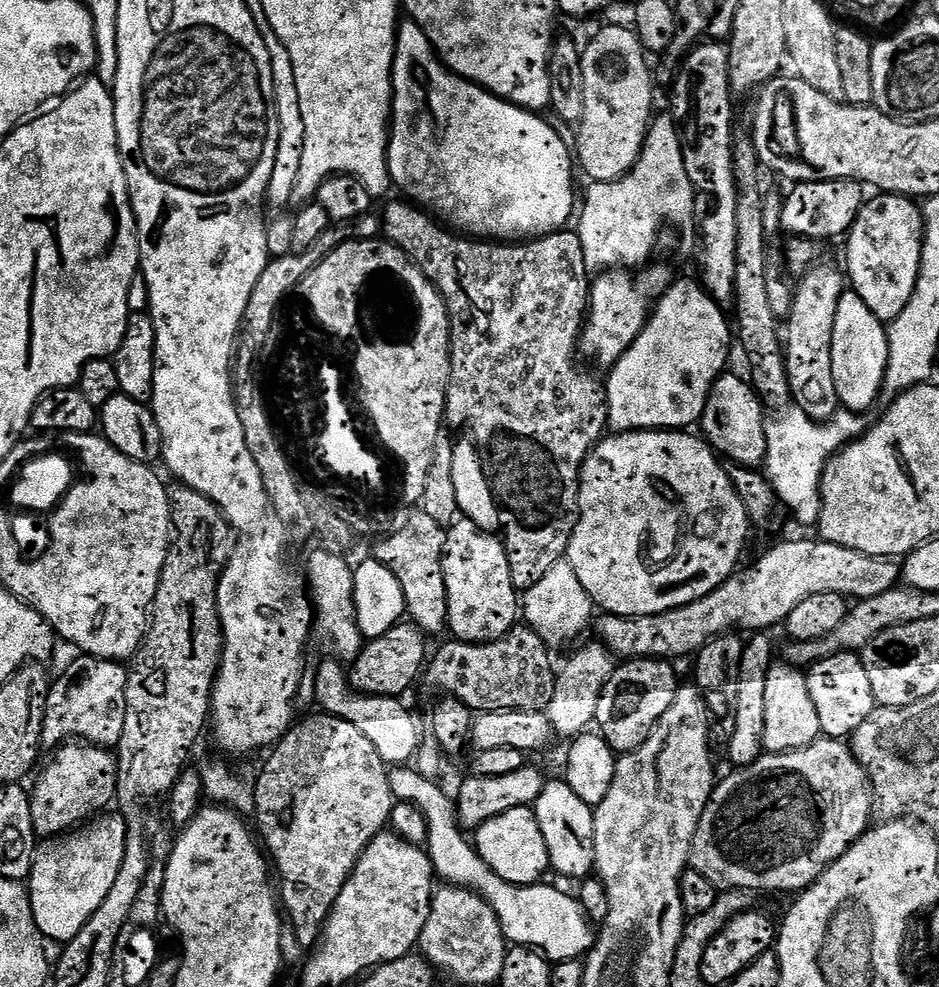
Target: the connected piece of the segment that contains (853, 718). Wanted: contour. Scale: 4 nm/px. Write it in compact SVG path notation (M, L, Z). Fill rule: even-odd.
M839 652L820 660L807 669L806 675L810 696L814 698L814 707L818 710L820 730L825 737L833 740L851 737L878 707L874 689L870 687L870 677L866 675L866 666L857 653Z

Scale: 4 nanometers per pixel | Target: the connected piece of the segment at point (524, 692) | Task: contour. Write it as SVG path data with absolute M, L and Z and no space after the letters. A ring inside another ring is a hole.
M517 626L512 629L511 632L507 632L500 640L495 640L489 644L461 644L459 642L451 642L452 644L444 644L436 652L436 657L431 657L430 663L426 668L426 680L433 684L436 688L445 688L443 691L449 696L458 698L461 700L467 708L475 710L477 713L481 712L493 712L494 710L506 710L507 708L520 708L524 712L538 712L547 709L550 698L554 698L554 686L556 685L556 673L557 669L552 668L552 660L550 655L550 649L545 644L544 639L533 632L531 628L527 626Z

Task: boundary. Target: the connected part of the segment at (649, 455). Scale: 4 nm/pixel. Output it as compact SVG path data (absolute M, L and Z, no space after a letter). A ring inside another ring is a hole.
M641 430L639 432L621 432L608 434L589 452L580 467L580 510L576 517L576 529L568 543L566 559L574 566L578 582L586 586L593 605L597 609L614 616L653 616L686 606L706 594L710 594L719 584L727 582L729 576L737 571L736 563L744 552L744 543L748 540L750 521L742 498L738 498L736 487L732 484L729 469L722 463L721 457L699 435L691 436L688 430Z

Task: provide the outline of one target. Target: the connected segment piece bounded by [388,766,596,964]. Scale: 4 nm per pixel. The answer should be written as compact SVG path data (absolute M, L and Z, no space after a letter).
M393 767L389 771L388 781L393 801L408 800L426 812L426 851L432 860L435 875L449 885L470 888L479 893L494 910L503 928L504 937L511 945L533 947L556 964L562 960L581 959L591 951L596 932L575 895L570 896L554 886L548 886L546 882L532 885L507 883L500 875L494 874L488 863L480 859L480 854L474 850L469 837L468 840L464 837L467 835L465 829L460 827L460 821L456 819L453 797L447 796L436 785L435 779L423 776L419 767Z

